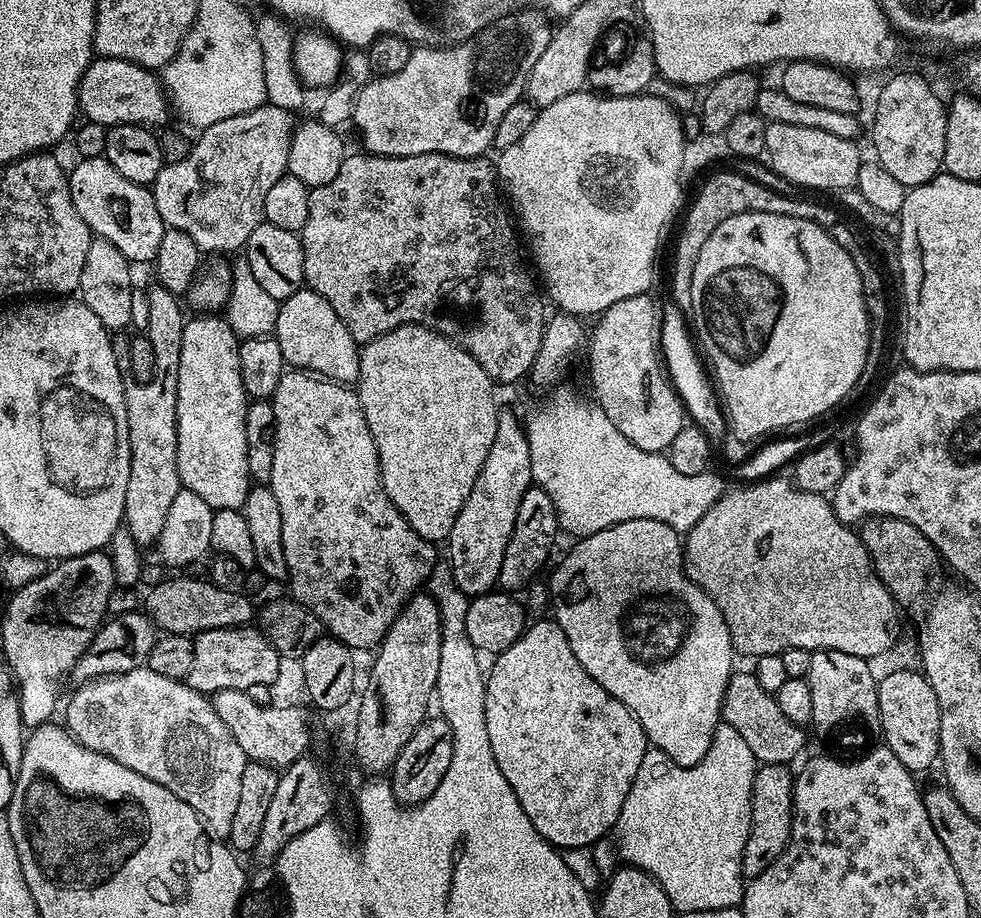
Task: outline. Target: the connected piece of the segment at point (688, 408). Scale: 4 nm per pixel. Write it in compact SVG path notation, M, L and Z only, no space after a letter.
M668 302L663 305L658 344L662 349L662 359L668 379L672 381L672 387L680 395L680 400L684 403L685 413L690 417L691 423L705 430L711 428L713 424L717 423L719 416L716 415L721 415L722 404L714 391L713 381L702 363L701 353L694 343L694 336L690 331L686 314L674 303Z

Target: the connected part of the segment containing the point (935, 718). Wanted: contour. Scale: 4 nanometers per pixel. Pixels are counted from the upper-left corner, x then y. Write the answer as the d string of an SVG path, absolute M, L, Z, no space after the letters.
M896 668L885 676L879 677L878 714L879 731L884 731L883 743L913 774L921 774L933 763L937 763L940 754L940 711L938 697L930 686L923 671L911 672L908 668Z

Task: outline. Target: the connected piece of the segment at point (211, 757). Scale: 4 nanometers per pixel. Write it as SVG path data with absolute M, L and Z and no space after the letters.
M147 666L135 668L126 674L118 674L117 676L100 676L96 680L81 683L77 688L80 689L73 694L72 701L68 704L68 721L66 721L68 733L82 746L86 746L98 754L106 754L106 758L114 758L114 762L122 762L122 766L134 770L134 774L142 774L142 778L150 778L150 782L158 782L158 786L166 786L166 790L170 790L170 794L182 798L182 802L189 804L198 813L200 821L204 823L204 831L213 841L227 841L230 826L234 826L234 814L238 807L238 797L242 787L242 770L246 770L250 761L242 752L242 748L238 746L238 742L234 740L234 735L215 712L209 697L203 692L194 690L185 681L162 678L162 674L154 674L154 670L150 670Z

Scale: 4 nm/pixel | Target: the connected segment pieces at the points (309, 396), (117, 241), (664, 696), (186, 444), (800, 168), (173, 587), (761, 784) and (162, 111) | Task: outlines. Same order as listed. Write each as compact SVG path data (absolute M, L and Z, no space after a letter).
M288 370L278 382L278 390L270 399L276 423L274 470L270 487L274 498L278 498L278 507L282 514L282 550L286 550L286 566L288 567L286 584L292 587L291 599L306 606L306 610L313 612L335 639L347 644L349 648L353 650L375 649L388 633L388 628L394 622L396 615L403 610L411 596L417 595L421 591L428 575L432 573L433 568L437 567L437 545L433 541L424 540L418 534L414 534L410 522L406 522L406 518L402 518L402 514L396 509L394 502L390 502L390 498L382 486L380 467L378 466L378 450L374 446L374 438L370 438L370 426L366 426L366 418L362 414L359 395L349 385L336 384L332 380L325 380L322 376L313 376L311 372Z
M103 156L80 158L75 162L68 172L68 185L74 210L78 210L82 222L99 239L118 246L133 265L155 261L165 226L151 191L143 184L130 182L130 178L122 178Z
M638 518L634 522L618 522L618 526L610 526L606 530L602 530L598 534L590 534L583 538L577 539L576 544L564 557L560 560L560 565L552 572L552 588L550 584L550 608L553 608L554 619L557 624L562 626L562 630L566 634L566 642L570 642L570 650L574 650L574 658L578 658L578 662L582 662L582 670L586 670L586 674L590 674L590 678L594 678L594 682L598 682L598 686L602 686L602 690L606 690L610 694L614 694L614 698L618 698L618 702L622 702L622 706L626 706L630 710L630 714L634 714L634 718L638 718L638 722L644 731L644 737L648 739L651 747L662 750L662 754L666 754L678 766L689 768L698 762L702 762L702 758L706 754L706 750L710 750L710 742L714 738L714 730L722 722L723 700L725 696L726 686L729 684L729 678L734 671L734 658L736 658L736 651L732 644L732 639L729 634L729 627L726 626L725 618L722 617L718 606L710 598L708 594L693 582L684 567L684 549L682 547L681 533L675 532L670 526L666 526L666 522L654 522L650 518Z
M196 314L192 317L182 330L182 359L178 362L176 425L180 483L214 510L243 509L250 487L246 458L246 414L250 398L242 386L240 373L241 337L236 335L223 315Z
M769 124L766 130L766 160L784 180L792 184L801 184L804 188L832 188L839 190L851 188L858 178L862 163L857 145L846 138L837 138L835 134L826 134L826 130L810 130L810 126L790 126L789 124Z
M184 576L181 580L164 580L161 584L154 585L148 596L146 612L161 633L192 636L206 630L251 625L258 612L257 605L252 605L252 602L253 597L245 595L243 591L231 592L208 580L191 580Z
M760 764L754 774L754 786L752 787L752 825L750 826L750 838L746 838L746 850L742 854L742 870L745 877L751 878L762 874L762 870L770 870L770 866L774 866L774 862L778 858L778 854L782 854L782 850L786 850L786 846L790 842L790 834L792 833L792 807L794 806L794 772L789 765L786 764Z
M100 56L93 59L80 79L79 111L85 121L111 126L113 124L142 124L159 129L170 116L170 101L161 77L153 69L143 68L122 58Z

